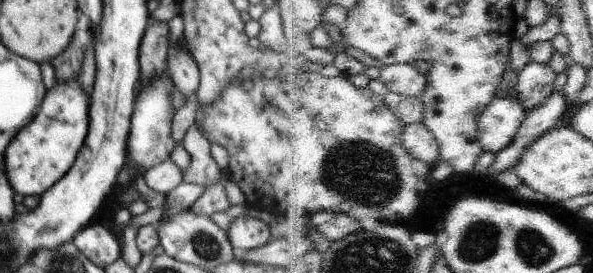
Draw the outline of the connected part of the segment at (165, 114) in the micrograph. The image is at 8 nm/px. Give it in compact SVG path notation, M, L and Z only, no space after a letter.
M168 69L165 77L157 77L147 89L137 97L135 111L131 117L131 135L129 135L129 157L134 170L145 173L150 167L170 159L170 153L177 146L171 139L171 120L175 111L170 102L170 91L175 88L169 79Z

